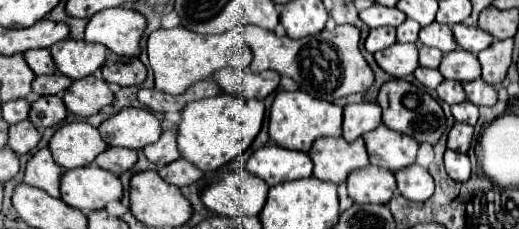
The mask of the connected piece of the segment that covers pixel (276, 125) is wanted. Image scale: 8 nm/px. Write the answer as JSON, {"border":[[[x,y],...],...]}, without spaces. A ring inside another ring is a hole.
{"border":[[[279,91],[271,115],[269,115],[269,135],[271,139],[285,147],[285,149],[295,149],[295,151],[309,151],[313,141],[319,137],[341,137],[341,115],[343,109],[339,105],[315,99],[307,95],[305,91]]]}

